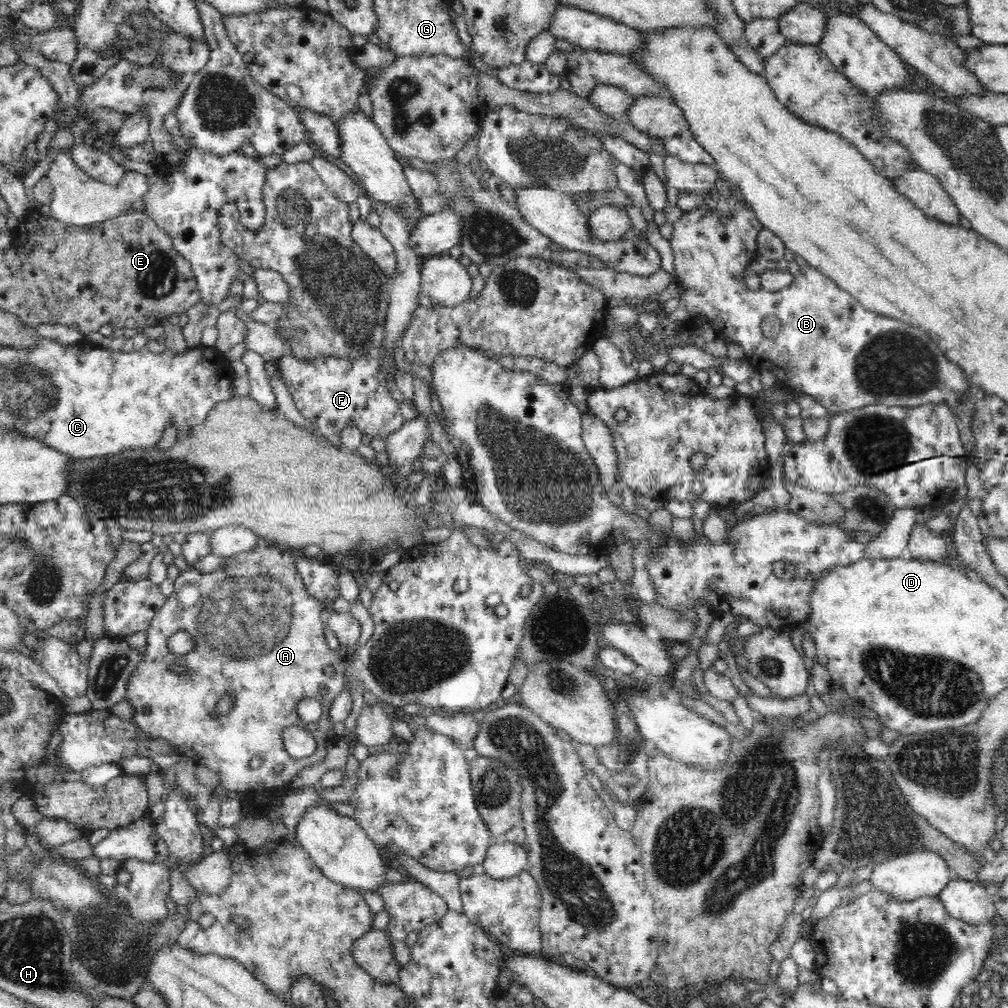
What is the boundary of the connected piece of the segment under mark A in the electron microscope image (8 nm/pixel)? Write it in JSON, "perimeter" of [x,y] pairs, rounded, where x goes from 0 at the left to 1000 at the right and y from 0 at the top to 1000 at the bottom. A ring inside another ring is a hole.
{"perimeter":[[[260,539],[248,548],[238,549],[226,555],[225,563],[220,567],[200,569],[195,563],[190,563],[190,565],[187,564],[180,568],[173,577],[173,588],[165,595],[163,601],[157,605],[157,609],[150,615],[151,617],[148,625],[145,626],[145,645],[139,649],[139,655],[137,655],[135,663],[133,663],[133,667],[129,669],[127,679],[125,679],[124,693],[126,696],[129,696],[133,702],[134,706],[131,716],[138,722],[140,728],[148,732],[163,732],[163,734],[167,734],[173,742],[185,746],[185,750],[191,752],[194,759],[205,760],[216,766],[219,770],[219,779],[227,786],[227,792],[239,795],[241,804],[244,806],[245,810],[249,810],[254,804],[262,802],[262,800],[266,798],[266,794],[274,791],[274,784],[290,776],[292,770],[294,770],[302,760],[319,754],[321,748],[323,748],[323,742],[331,736],[325,733],[325,724],[327,724],[327,720],[329,720],[329,715],[327,715],[326,711],[326,703],[329,696],[335,691],[335,688],[338,688],[340,686],[342,660],[340,656],[335,654],[335,650],[331,648],[331,645],[325,643],[325,639],[322,637],[321,619],[319,619],[319,613],[317,613],[320,603],[320,601],[318,601],[319,597],[311,594],[311,592],[306,589],[305,584],[300,578],[300,573],[298,573],[294,566],[294,558],[295,556],[288,550],[288,546],[280,546],[276,544],[276,542]],[[171,659],[181,661],[184,665],[179,668],[168,667],[168,662]],[[317,679],[325,681],[325,687],[323,687],[323,688],[317,688],[317,687],[315,687],[315,681],[317,681]],[[224,690],[232,695],[230,703],[226,708],[222,708],[222,710],[210,710],[214,698]],[[300,692],[312,692],[317,696],[320,708],[313,716],[305,717],[296,711],[294,700]],[[286,721],[300,722],[308,726],[310,731],[312,731],[313,742],[312,742],[312,745],[308,749],[300,752],[292,752],[286,748],[281,735],[281,726],[283,722]],[[256,750],[258,751],[258,760],[255,763],[250,763],[248,761],[248,754]],[[276,758],[280,758],[281,762],[275,767],[272,765],[272,762],[274,762]]]}

